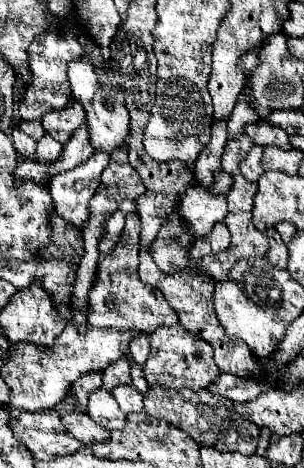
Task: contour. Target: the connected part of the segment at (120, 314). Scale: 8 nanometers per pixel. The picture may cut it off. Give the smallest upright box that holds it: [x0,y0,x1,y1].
[88,215,178,333]

